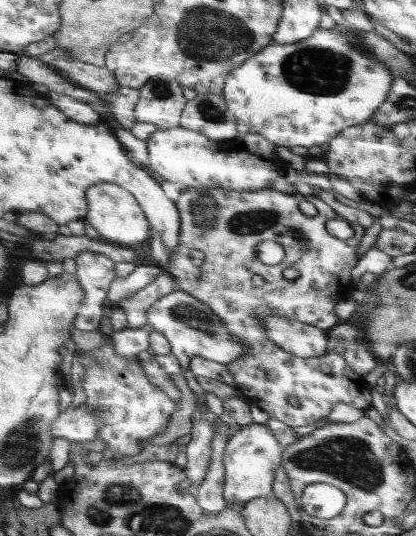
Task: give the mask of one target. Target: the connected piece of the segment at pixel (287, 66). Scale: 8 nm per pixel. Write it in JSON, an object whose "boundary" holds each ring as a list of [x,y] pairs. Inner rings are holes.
{"boundary":[[[338,23],[330,29],[318,27],[308,38],[294,44],[272,42],[265,46],[229,72],[222,95],[228,110],[252,132],[264,136],[264,139],[276,146],[310,148],[328,143],[328,140],[332,140],[345,128],[368,121],[386,100],[393,84],[394,78],[389,68],[381,60],[373,60],[365,52],[361,38],[356,35],[356,29]]]}

